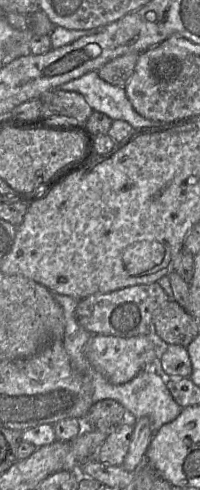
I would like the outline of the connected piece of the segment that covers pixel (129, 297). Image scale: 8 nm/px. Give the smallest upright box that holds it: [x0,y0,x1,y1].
[76,282,169,338]

